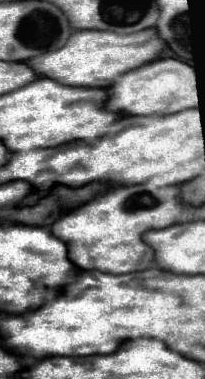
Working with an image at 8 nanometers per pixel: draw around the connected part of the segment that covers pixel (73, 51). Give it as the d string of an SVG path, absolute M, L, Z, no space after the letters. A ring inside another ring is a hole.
M146 28L146 32L134 32L134 36L118 36L116 32L76 30L62 48L36 56L34 60L28 60L28 64L36 70L38 76L52 78L60 84L108 88L118 76L152 62L164 48L166 42L162 40L162 36L158 36L156 28Z

